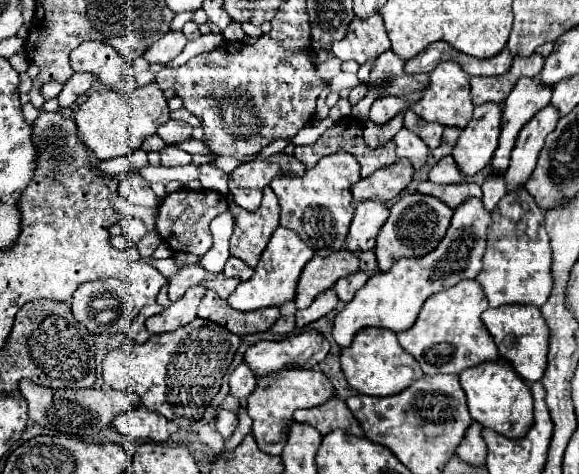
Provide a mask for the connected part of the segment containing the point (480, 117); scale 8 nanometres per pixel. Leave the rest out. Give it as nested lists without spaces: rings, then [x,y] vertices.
[[[484,104],[474,108],[474,116],[462,130],[452,156],[464,176],[474,176],[490,166],[492,154],[498,148],[498,116],[500,104]]]

